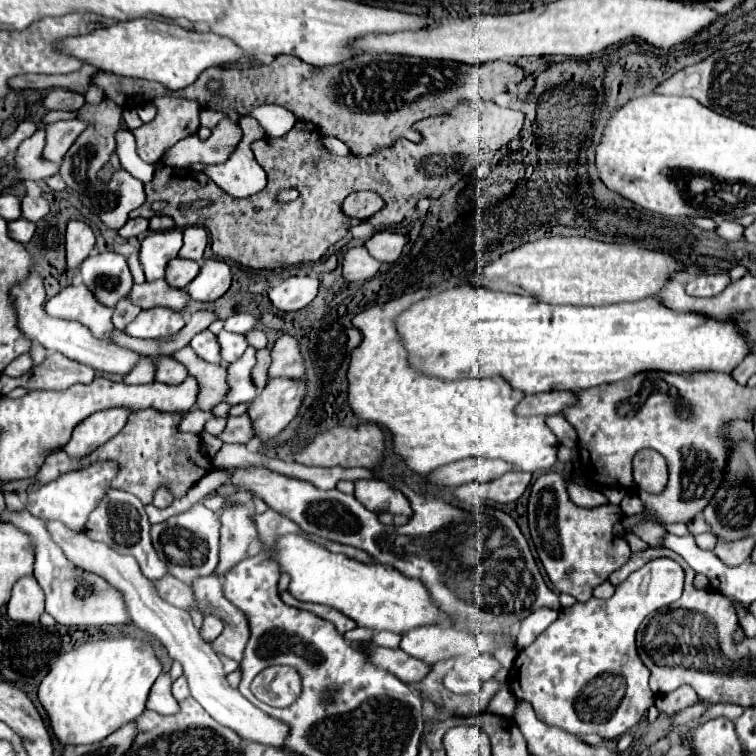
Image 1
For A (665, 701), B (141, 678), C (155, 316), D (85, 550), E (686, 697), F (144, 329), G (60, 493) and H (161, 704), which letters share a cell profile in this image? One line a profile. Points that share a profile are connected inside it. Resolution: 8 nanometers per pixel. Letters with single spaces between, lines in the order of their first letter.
A E
B
C F
D
G
H

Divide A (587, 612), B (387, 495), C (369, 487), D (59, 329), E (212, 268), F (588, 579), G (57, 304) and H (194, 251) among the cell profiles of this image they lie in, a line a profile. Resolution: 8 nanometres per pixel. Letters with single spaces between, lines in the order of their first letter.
A
B C
D
E
F
G
H

